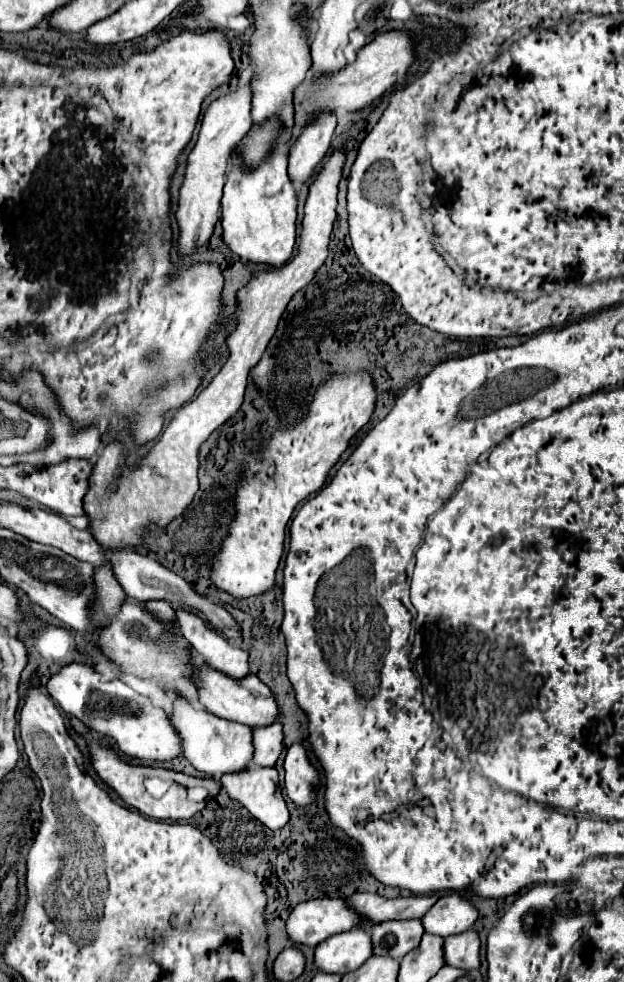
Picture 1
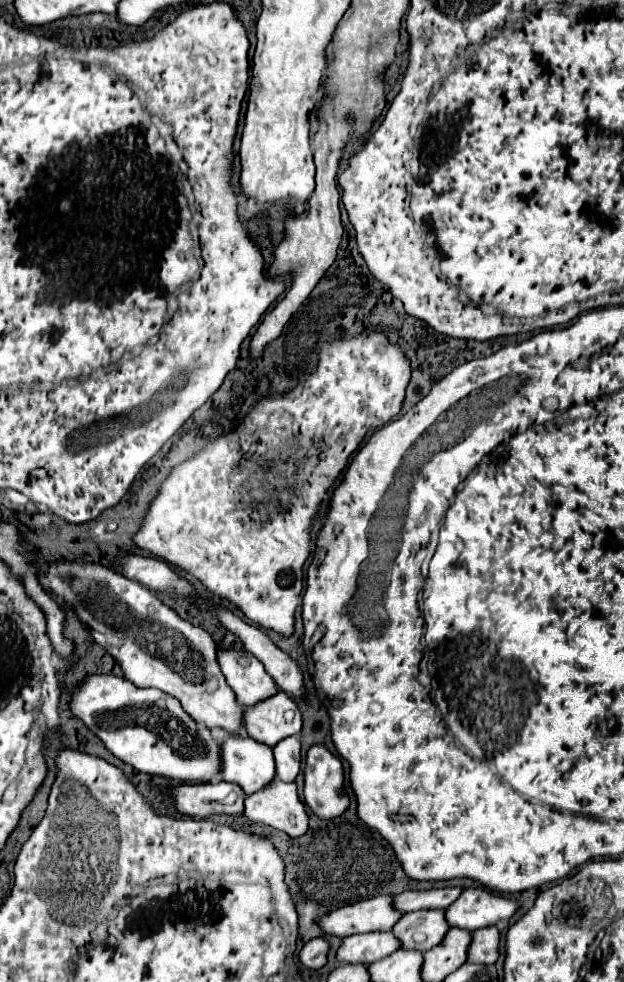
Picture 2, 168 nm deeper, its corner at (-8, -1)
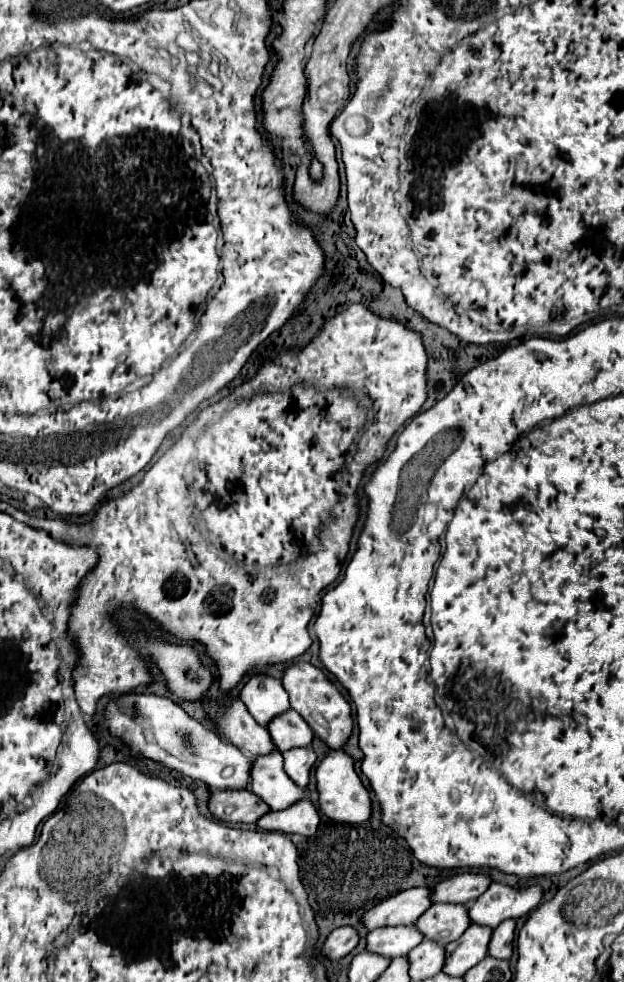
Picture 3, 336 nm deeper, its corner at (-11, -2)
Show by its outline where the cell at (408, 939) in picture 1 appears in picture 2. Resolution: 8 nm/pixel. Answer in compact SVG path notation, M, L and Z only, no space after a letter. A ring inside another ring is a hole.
M420 910L404 914L392 928L404 950L426 952L442 942L448 932L444 910Z

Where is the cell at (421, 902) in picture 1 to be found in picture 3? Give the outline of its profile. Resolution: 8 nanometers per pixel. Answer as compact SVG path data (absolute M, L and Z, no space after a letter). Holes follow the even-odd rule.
M459 873L435 887L433 903L469 903L487 891L491 875L485 873Z

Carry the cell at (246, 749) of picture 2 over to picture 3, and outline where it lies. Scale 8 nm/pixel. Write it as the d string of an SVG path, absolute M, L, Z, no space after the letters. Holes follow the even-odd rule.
M273 753L253 761L249 787L255 795L263 797L263 801L267 801L273 811L283 811L301 799L309 799L309 791L297 787L283 771L281 753Z

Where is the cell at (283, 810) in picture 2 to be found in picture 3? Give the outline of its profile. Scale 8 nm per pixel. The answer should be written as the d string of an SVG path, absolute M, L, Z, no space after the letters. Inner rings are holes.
M301 801L299 805L291 805L283 813L273 811L267 813L267 817L259 819L259 827L267 831L279 831L285 835L299 833L299 835L315 835L317 827L321 823L321 815L317 807L311 801Z

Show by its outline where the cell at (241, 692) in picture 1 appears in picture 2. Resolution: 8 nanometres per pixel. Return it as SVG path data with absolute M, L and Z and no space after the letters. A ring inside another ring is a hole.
M278 690L274 696L244 708L242 722L250 738L274 746L286 736L294 736L302 728L302 718L296 718L298 706L294 700Z

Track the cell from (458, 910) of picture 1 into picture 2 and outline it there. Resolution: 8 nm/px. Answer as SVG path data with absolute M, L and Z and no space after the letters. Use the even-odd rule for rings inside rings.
M466 888L456 902L452 902L444 914L450 928L478 930L492 926L500 920L508 920L518 910L518 904L488 892L486 888Z

